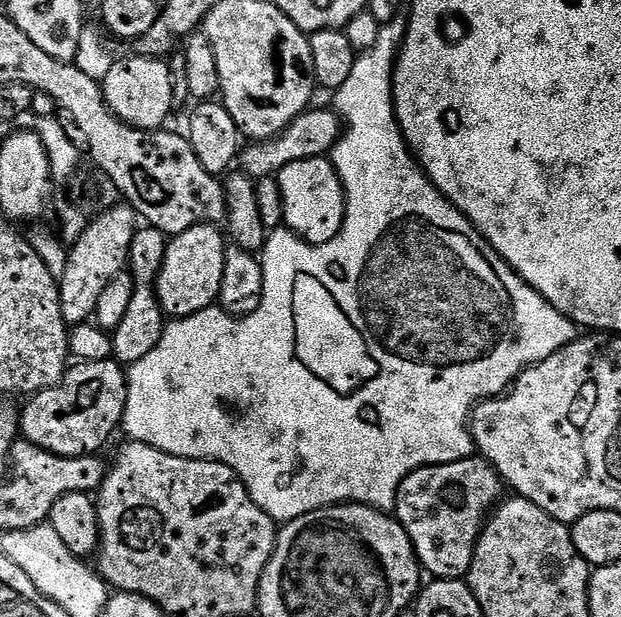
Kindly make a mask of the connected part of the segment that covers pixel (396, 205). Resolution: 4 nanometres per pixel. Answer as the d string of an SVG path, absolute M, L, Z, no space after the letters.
M387 31L380 33L375 46L371 46L368 52L358 55L347 82L335 92L336 111L346 125L350 124L349 133L346 131L331 151L333 167L347 189L345 221L340 234L326 244L309 244L296 232L290 232L288 227L270 231L259 253L261 269L265 271L259 310L238 318L230 316L224 308L214 306L190 316L170 319L164 325L158 345L127 372L129 397L125 403L123 432L129 435L128 439L151 444L172 456L215 460L227 465L237 473L255 503L275 522L288 522L331 504L369 504L382 510L396 509L397 492L412 472L429 464L446 464L474 455L473 434L469 429L471 413L482 400L500 397L526 368L543 362L579 335L578 325L550 300L530 288L519 273L508 273L509 288L501 281L496 266L485 257L487 248L481 233L425 175L406 144L401 127L397 125L397 114L393 111L393 70L403 40L398 33L396 36Z

